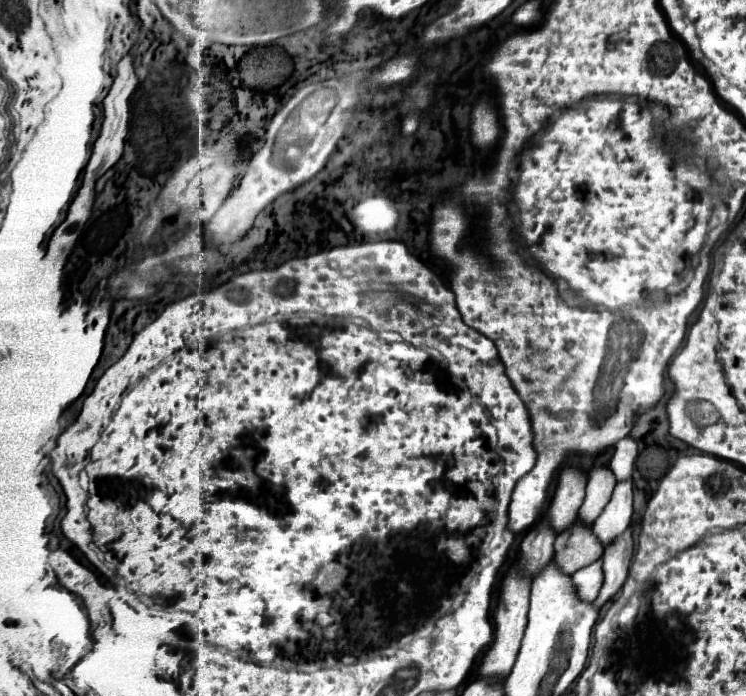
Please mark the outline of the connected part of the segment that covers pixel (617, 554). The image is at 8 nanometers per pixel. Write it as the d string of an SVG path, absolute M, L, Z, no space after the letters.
M632 531L622 533L610 549L602 555L602 571L604 571L604 583L598 591L598 597L594 599L594 607L600 609L606 601L610 601L620 587L624 585L628 577L628 567L630 567L630 557L632 557Z

